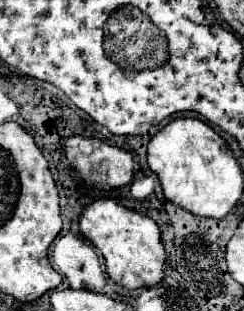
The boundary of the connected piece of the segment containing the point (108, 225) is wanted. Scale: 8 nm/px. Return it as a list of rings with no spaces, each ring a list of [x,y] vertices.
[[[102,198],[84,208],[80,218],[80,232],[102,252],[108,276],[118,286],[136,290],[158,288],[162,284],[166,270],[166,252],[160,240],[160,230],[152,218],[120,206],[112,198]]]

